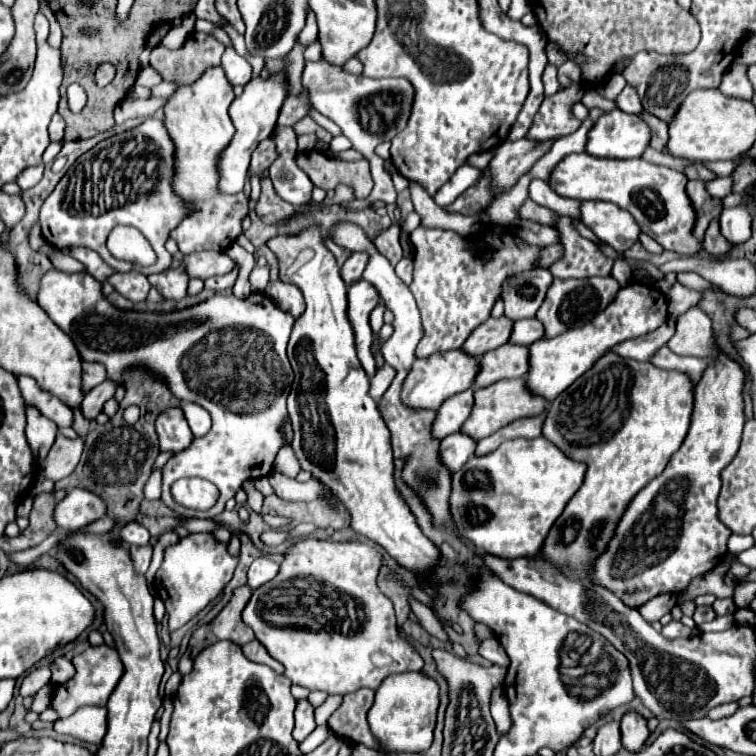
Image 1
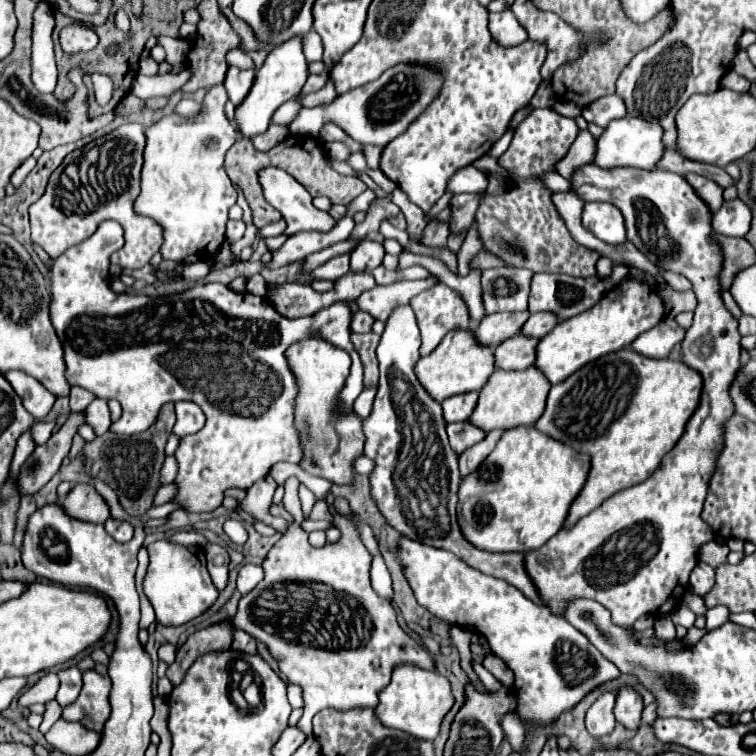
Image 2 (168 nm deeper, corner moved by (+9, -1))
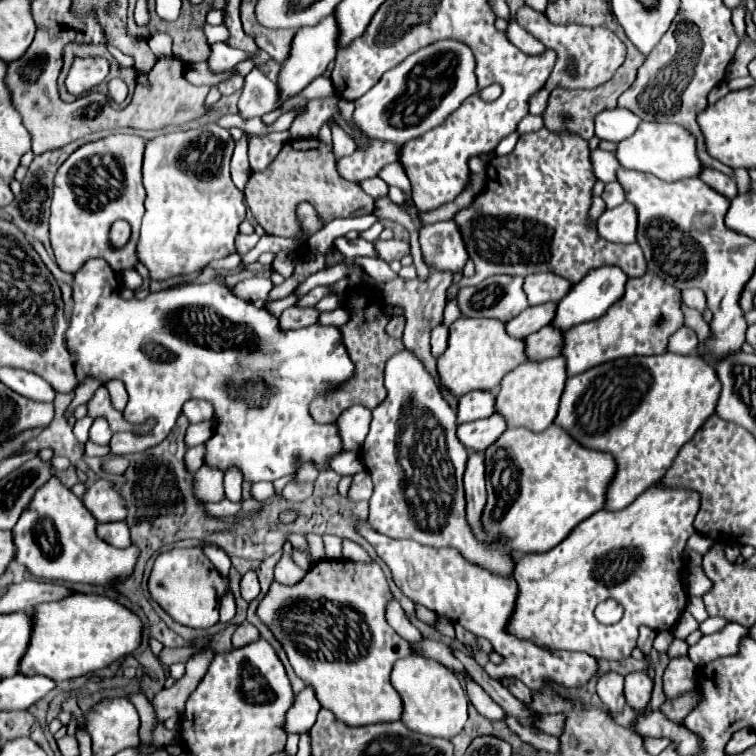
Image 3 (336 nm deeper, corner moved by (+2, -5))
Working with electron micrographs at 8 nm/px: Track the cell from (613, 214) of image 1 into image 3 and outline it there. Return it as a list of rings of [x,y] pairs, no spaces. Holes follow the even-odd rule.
[[[624,202],[612,210],[606,210],[598,222],[598,234],[614,244],[632,244],[636,242],[636,208],[630,202]]]

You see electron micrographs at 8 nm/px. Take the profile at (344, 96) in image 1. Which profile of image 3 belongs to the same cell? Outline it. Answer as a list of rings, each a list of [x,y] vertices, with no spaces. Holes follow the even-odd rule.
[[[440,40],[434,42],[412,56],[408,56],[404,62],[400,62],[396,68],[388,70],[380,82],[370,88],[362,98],[358,98],[356,110],[352,114],[354,124],[370,138],[370,140],[388,140],[394,144],[404,144],[412,138],[422,136],[424,132],[432,130],[434,126],[442,124],[448,114],[452,114],[472,92],[476,92],[476,76],[474,76],[474,56],[472,50],[456,40]]]

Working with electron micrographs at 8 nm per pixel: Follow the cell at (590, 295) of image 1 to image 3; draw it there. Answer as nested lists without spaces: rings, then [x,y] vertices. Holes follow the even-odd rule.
[[[552,272],[530,274],[524,282],[524,292],[528,296],[530,306],[538,306],[546,302],[560,302],[570,292],[570,288],[572,284],[568,280]]]

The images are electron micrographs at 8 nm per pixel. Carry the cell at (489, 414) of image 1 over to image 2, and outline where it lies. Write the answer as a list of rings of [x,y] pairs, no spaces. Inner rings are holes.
[[[529,366],[525,370],[495,370],[489,382],[479,392],[479,402],[469,422],[485,428],[485,432],[501,428],[517,428],[517,426],[533,426],[535,420],[545,410],[545,400],[551,390],[551,382],[537,366]]]

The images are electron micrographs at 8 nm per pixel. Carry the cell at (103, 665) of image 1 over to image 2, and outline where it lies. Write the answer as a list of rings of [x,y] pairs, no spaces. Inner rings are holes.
[[[95,670],[85,672],[83,690],[73,704],[63,708],[63,718],[67,722],[79,722],[87,730],[101,734],[111,714],[109,692],[111,692],[111,680],[107,676],[101,676]]]

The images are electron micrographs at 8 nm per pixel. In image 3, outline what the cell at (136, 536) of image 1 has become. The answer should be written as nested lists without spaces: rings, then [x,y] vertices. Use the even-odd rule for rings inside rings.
[[[108,522],[108,524],[98,524],[98,536],[106,540],[108,544],[116,548],[128,548],[132,544],[128,524],[122,522]]]

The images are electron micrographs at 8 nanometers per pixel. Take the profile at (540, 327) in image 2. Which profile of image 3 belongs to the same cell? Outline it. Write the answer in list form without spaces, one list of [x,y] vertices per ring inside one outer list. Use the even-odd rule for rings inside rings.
[[[600,266],[592,272],[588,272],[588,276],[584,276],[584,280],[580,280],[578,284],[572,286],[570,294],[564,296],[564,300],[560,300],[558,308],[556,308],[556,316],[552,320],[552,326],[558,330],[568,330],[580,322],[588,322],[588,320],[596,320],[598,316],[602,316],[616,300],[622,298],[624,294],[624,286],[626,286],[628,276],[616,268],[616,266]]]

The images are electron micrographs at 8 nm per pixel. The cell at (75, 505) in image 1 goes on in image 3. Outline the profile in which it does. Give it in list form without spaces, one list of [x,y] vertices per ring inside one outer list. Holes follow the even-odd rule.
[[[100,478],[96,480],[82,498],[84,506],[98,522],[116,522],[126,518],[126,506],[120,492],[114,488],[112,482]]]

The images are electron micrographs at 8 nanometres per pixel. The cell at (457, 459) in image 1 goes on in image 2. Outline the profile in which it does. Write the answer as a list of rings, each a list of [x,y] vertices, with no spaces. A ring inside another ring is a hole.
[[[471,422],[447,424],[447,434],[449,434],[449,444],[451,444],[451,448],[453,448],[457,454],[461,454],[463,450],[467,450],[467,448],[471,448],[473,444],[481,442],[481,440],[487,436],[485,430],[473,426]]]

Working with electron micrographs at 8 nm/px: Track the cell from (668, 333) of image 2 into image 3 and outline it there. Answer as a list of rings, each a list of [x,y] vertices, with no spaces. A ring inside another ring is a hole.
[[[682,326],[676,334],[672,334],[672,340],[668,342],[668,352],[692,354],[696,346],[698,346],[698,336],[694,334],[694,330]]]

